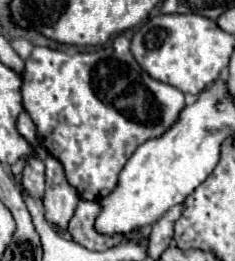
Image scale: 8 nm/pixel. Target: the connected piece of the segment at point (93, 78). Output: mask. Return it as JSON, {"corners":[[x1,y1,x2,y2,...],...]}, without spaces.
{"corners":[[119,34,113,40,113,46,85,54,67,54,45,46,35,46,21,72,23,108,37,124,39,144,51,156,63,162,69,184,77,188,83,200,101,200,109,196,117,186,119,172,137,150,137,146,149,138,161,136,169,126,173,126,181,108,185,106,183,92,151,78,133,58,129,44,129,38]]}

